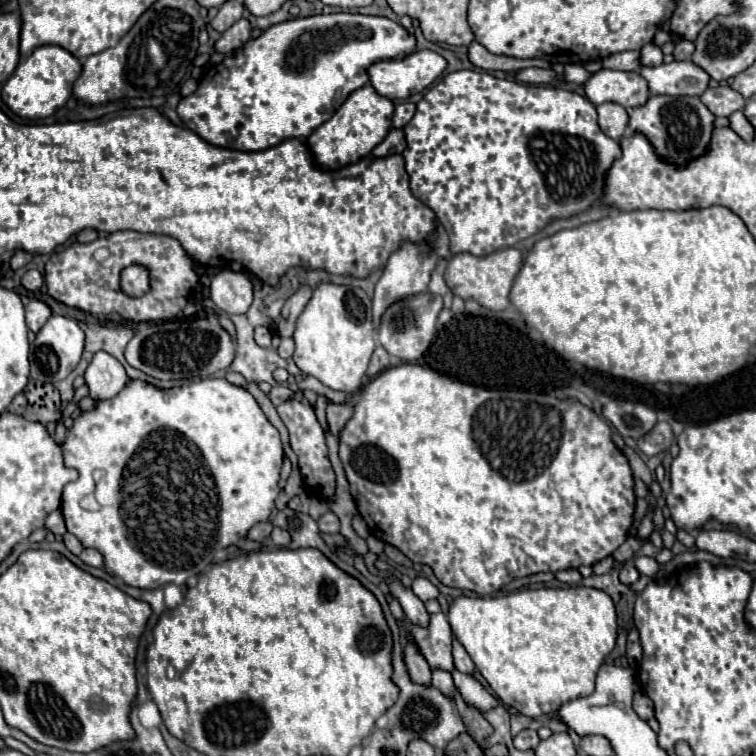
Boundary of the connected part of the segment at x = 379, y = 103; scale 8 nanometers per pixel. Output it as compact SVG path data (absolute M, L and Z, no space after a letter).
M366 84L354 90L330 120L308 136L308 148L312 150L316 164L324 170L338 170L342 166L348 166L368 156L390 132L392 110L394 110L394 102L390 98L376 94L372 86Z

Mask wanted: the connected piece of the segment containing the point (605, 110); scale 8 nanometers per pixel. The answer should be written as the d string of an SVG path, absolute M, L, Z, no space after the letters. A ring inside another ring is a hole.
M604 102L598 106L598 126L606 136L618 140L626 132L626 124L628 114L620 104Z

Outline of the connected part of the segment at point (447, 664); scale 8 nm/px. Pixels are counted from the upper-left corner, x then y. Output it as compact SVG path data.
M442 612L432 614L430 616L430 624L426 628L414 626L412 628L414 640L420 648L420 652L424 654L424 658L428 660L430 668L444 668L444 670L452 670L452 648L450 648L450 624L446 620L446 616Z

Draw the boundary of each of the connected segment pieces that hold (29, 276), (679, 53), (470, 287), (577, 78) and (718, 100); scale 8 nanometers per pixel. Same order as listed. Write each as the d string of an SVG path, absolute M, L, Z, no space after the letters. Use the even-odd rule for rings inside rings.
M28 270L24 276L22 276L22 286L26 288L26 290L30 290L30 292L36 292L36 290L40 290L40 286L42 286L42 274L38 272L38 270Z
M680 40L676 44L676 50L674 50L674 58L676 60L690 60L692 58L692 52L694 52L694 46L686 40Z
M504 248L488 256L456 254L446 268L446 282L454 294L464 300L476 300L488 310L506 310L510 306L510 288L524 264L524 252L518 248Z
M570 64L564 70L564 78L570 82L576 82L576 84L584 84L588 80L588 76L590 76L590 72L586 72L584 66L580 66L580 64Z
M720 84L718 88L708 88L700 100L714 116L730 116L736 110L742 110L746 100L740 92L732 90L728 84Z

